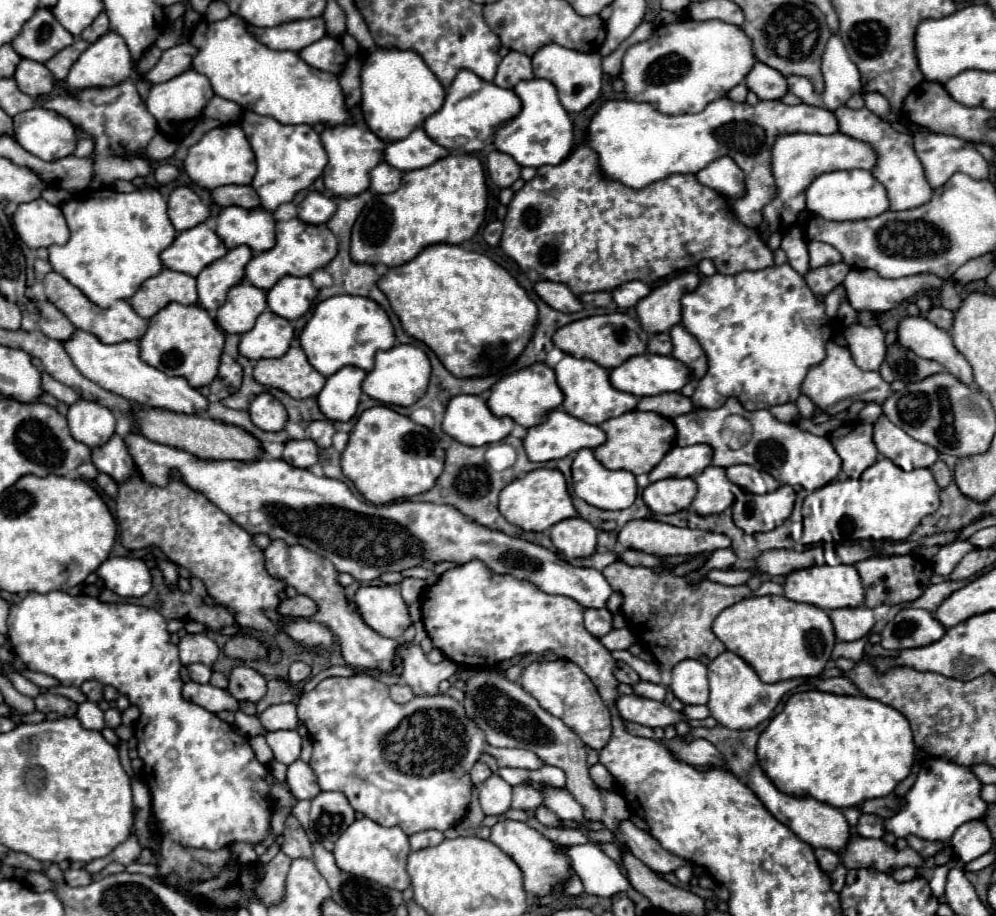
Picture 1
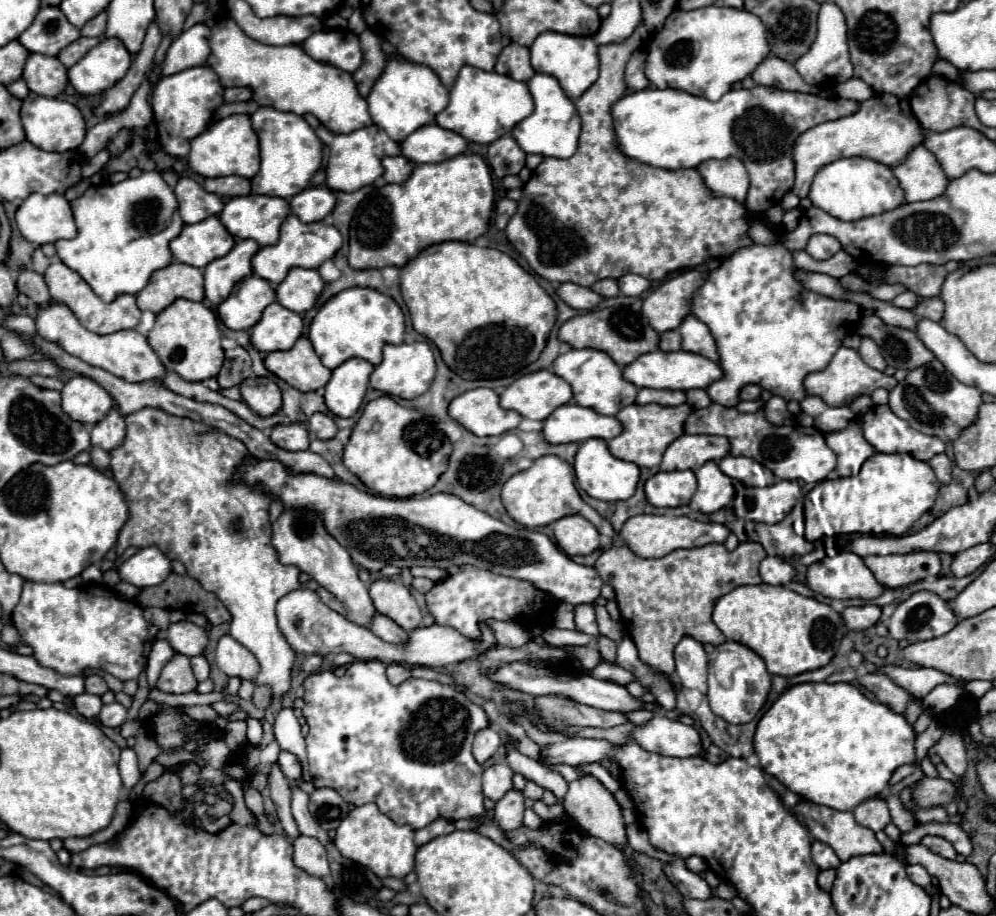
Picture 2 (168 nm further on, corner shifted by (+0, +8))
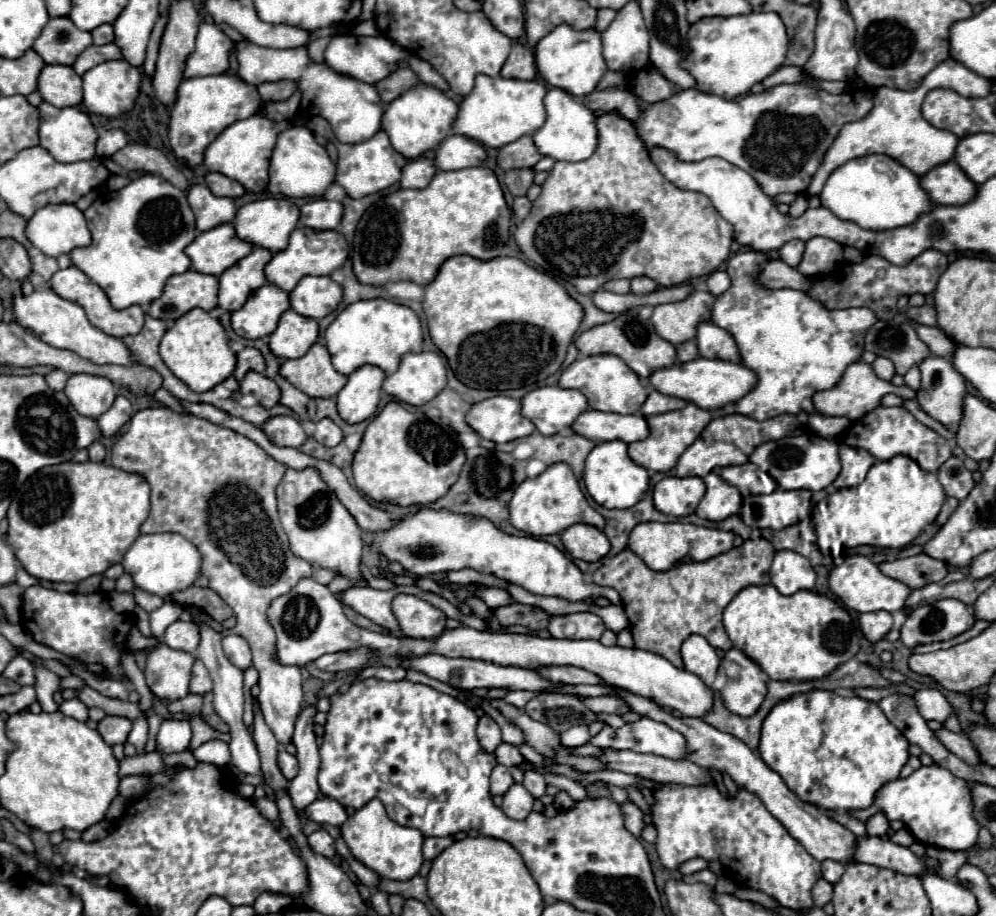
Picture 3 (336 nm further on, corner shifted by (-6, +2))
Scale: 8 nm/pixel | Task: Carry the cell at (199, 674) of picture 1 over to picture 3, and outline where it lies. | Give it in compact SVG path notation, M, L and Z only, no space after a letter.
M197 659L193 663L193 671L191 671L191 683L189 683L189 693L197 693L197 695L205 695L213 689L213 683L209 679L209 671L205 671L205 665Z

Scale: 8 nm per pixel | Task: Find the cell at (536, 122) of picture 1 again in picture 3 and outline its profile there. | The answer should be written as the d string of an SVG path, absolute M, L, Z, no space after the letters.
M551 87L545 95L545 109L547 109L547 121L545 125L533 135L533 141L537 143L537 149L553 157L555 161L585 161L593 155L597 149L597 125L595 115L575 97L571 97L563 89Z

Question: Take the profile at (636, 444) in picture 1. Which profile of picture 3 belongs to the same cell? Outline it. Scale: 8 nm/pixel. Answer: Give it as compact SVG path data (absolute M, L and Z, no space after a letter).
M687 403L685 409L679 409L679 411L669 411L665 415L655 415L655 417L649 417L649 427L651 427L651 435L643 441L635 441L629 445L629 457L649 469L649 471L671 471L675 465L677 465L677 459L681 457L681 453L697 439L697 435L705 429L705 425L713 419L713 413L711 411L703 411L699 409L697 405L693 403Z

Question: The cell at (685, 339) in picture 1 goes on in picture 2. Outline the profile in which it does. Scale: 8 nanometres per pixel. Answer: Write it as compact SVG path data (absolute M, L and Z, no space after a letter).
M687 315L683 319L683 323L679 325L679 333L681 333L681 349L683 351L691 351L697 355L703 355L711 361L717 361L717 347L715 341L709 333L709 327L705 323L701 323L695 315Z

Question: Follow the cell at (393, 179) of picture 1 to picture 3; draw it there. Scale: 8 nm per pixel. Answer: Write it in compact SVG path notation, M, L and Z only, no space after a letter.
M419 157L419 159L409 161L403 167L399 183L401 183L401 187L409 187L409 189L425 189L431 183L435 173L437 173L437 167L433 165L433 159Z

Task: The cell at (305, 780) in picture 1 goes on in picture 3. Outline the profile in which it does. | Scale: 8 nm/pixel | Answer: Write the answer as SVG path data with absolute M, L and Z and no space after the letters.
M279 751L277 761L279 761L279 769L281 769L283 777L291 781L291 779L297 775L297 771L299 771L299 767L297 767L297 757L295 757L295 755L289 755L287 751Z

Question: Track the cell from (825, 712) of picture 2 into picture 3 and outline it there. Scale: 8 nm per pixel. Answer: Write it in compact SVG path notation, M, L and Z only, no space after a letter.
M815 691L793 695L777 703L763 721L759 755L781 775L785 785L805 803L833 811L865 809L873 803L875 793L889 781L895 781L909 759L909 741L889 723L877 703L861 697L843 697L835 691Z

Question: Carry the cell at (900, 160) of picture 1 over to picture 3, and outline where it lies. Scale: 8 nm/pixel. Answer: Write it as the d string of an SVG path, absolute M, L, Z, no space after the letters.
M955 161L943 163L921 177L921 185L935 205L969 203L977 193L977 185L957 167Z

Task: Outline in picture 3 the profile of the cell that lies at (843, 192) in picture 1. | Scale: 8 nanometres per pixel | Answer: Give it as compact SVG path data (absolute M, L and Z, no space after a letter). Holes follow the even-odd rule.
M887 155L857 157L837 167L829 175L819 197L821 197L821 205L833 211L833 215L837 215L839 219L853 221L859 227L871 231L887 231L887 229L909 225L933 209L929 195L921 187L921 179L913 171L909 171L907 167L903 167L901 163L897 163ZM879 161L887 163L895 173L895 177L887 173L879 173L875 169Z

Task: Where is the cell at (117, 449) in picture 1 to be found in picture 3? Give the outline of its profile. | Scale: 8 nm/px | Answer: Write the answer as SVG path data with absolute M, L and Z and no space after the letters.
M119 395L109 411L99 417L99 427L105 437L113 437L131 419L131 403L127 397Z

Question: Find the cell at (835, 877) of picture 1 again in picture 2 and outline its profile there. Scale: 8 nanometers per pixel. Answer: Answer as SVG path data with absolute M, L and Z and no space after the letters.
M825 869L825 871L821 871L821 873L819 873L817 883L819 883L819 887L821 887L823 891L829 891L829 889L833 887L835 877L837 877L837 869Z

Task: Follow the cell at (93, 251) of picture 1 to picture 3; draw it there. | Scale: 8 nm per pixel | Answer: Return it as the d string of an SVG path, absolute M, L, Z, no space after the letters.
M141 175L123 189L97 197L85 211L85 219L89 223L93 243L87 249L73 249L71 259L77 269L89 275L89 279L93 279L93 283L97 283L107 293L115 309L149 305L161 297L165 281L171 275L185 273L191 267L185 247L195 239L195 215L189 207L187 195L157 175Z

